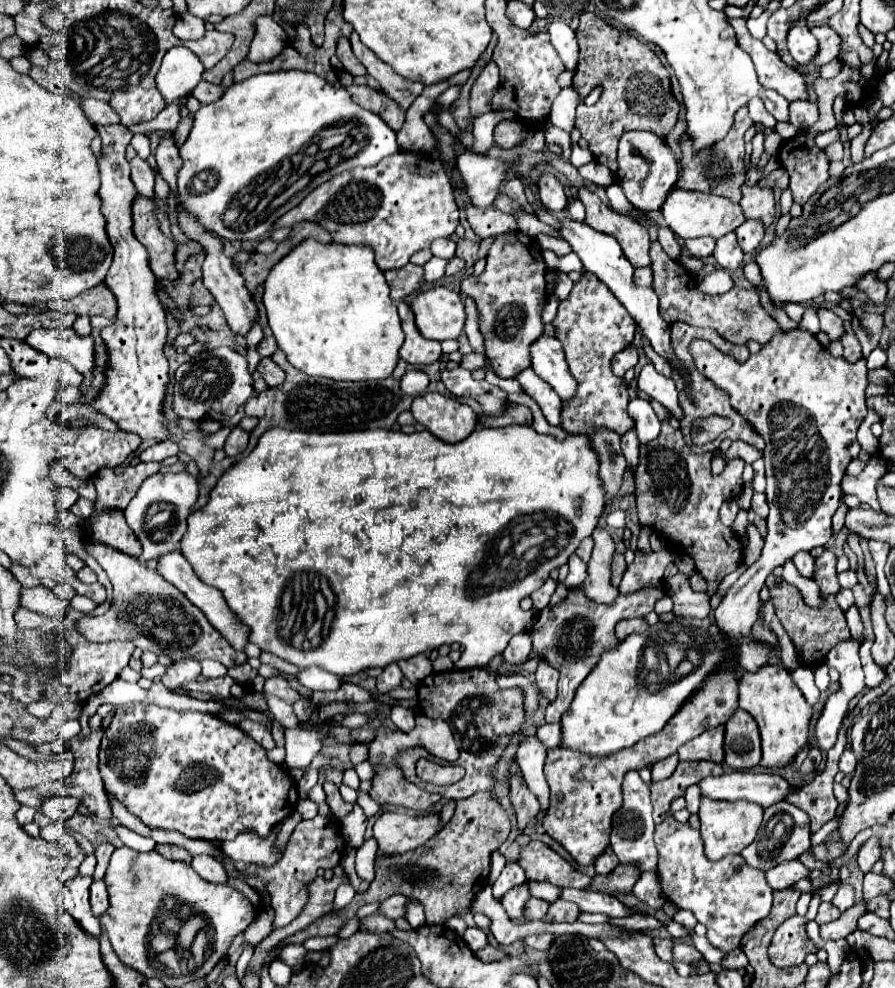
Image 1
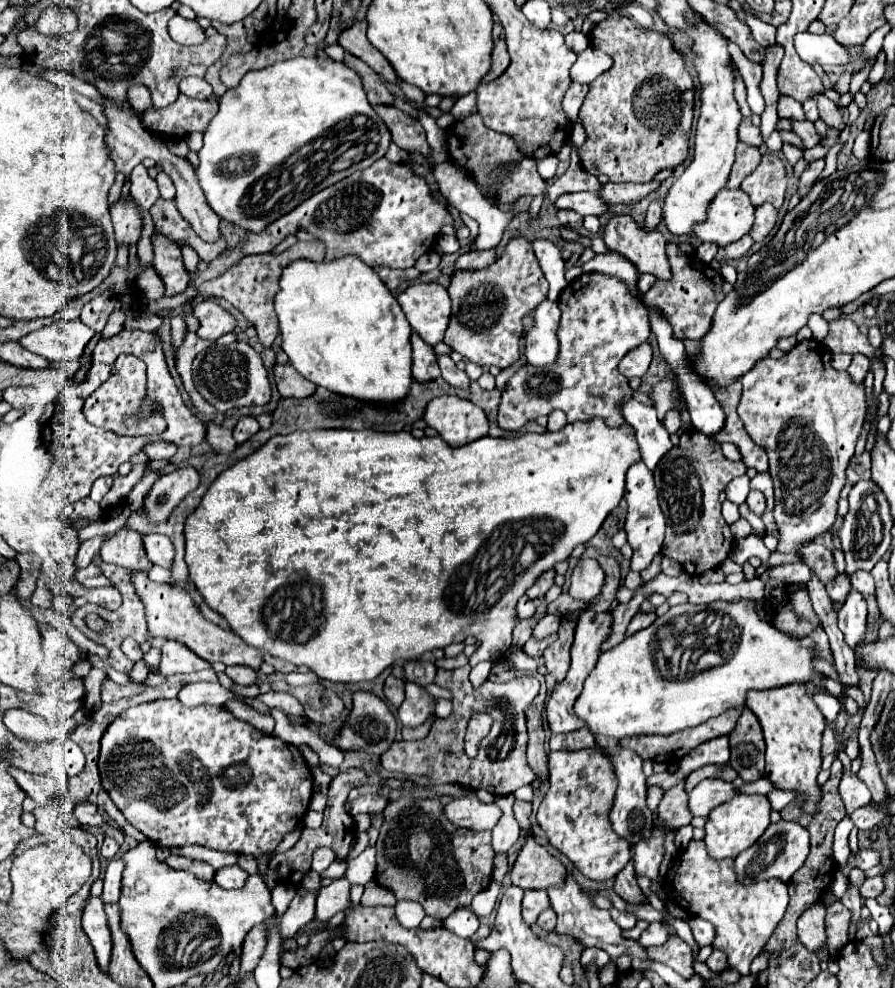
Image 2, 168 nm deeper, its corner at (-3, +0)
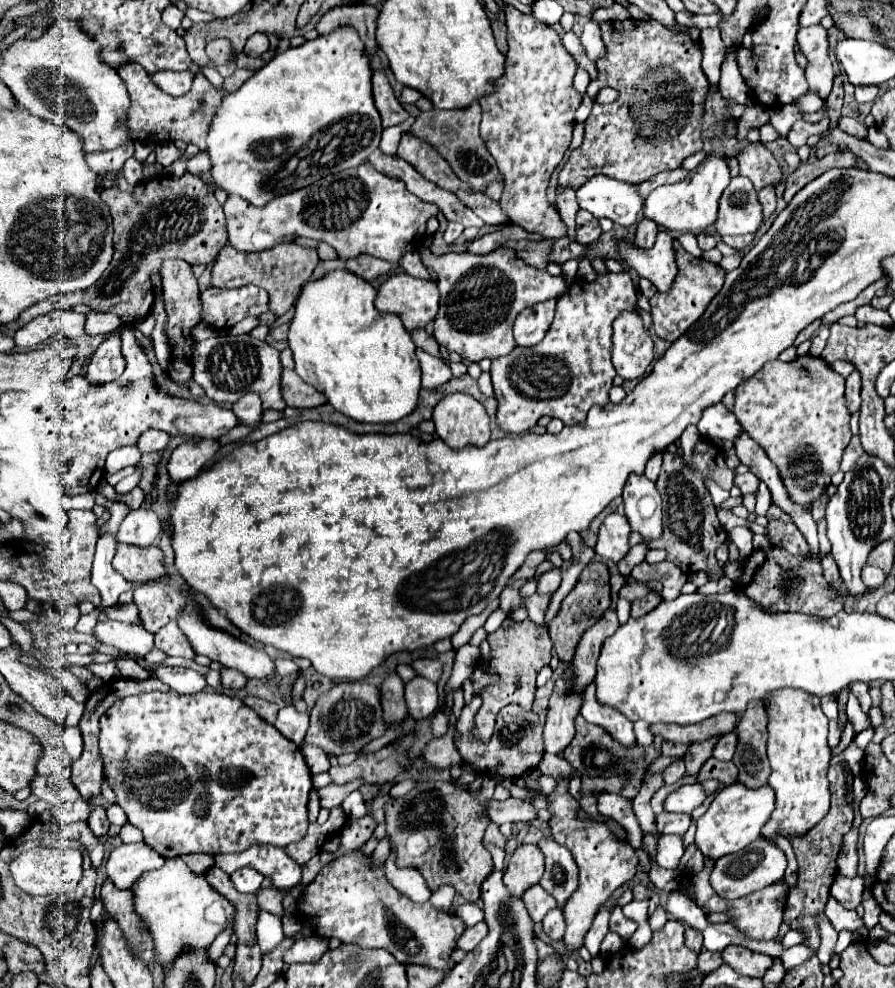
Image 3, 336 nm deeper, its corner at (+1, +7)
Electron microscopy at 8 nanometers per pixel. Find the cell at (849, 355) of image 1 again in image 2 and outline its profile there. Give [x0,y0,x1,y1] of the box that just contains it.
[848,353,870,383]

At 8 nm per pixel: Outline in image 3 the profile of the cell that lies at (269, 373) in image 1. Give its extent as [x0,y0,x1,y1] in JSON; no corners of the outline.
[282,368,326,408]

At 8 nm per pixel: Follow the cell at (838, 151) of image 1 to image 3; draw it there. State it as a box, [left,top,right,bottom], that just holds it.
[798,24,834,100]

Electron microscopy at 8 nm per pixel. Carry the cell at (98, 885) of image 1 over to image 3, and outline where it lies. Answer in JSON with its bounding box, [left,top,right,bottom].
[108,844,164,888]

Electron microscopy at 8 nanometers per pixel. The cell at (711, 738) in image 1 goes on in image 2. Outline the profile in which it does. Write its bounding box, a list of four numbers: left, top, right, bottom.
[648,736,730,789]

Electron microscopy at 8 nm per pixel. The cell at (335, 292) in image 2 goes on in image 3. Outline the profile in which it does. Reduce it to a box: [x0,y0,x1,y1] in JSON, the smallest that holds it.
[288,270,420,424]

